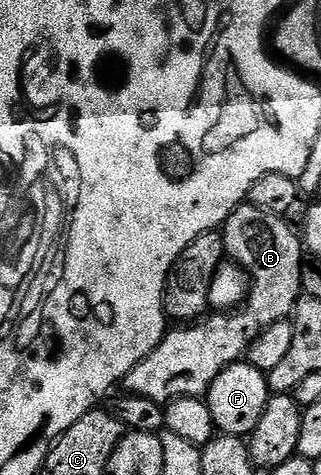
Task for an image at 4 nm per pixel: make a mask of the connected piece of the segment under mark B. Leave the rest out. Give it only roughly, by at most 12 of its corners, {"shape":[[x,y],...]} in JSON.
{"shape":[[249,203],[220,232],[241,307],[174,327],[124,382],[205,398],[303,296],[304,245]]}

